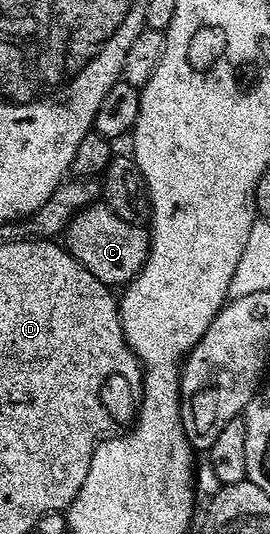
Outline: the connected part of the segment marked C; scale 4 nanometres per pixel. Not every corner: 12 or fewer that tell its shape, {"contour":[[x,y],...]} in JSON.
{"contour":[[102,201],[61,243],[97,281],[122,288],[145,265],[146,226]]}

